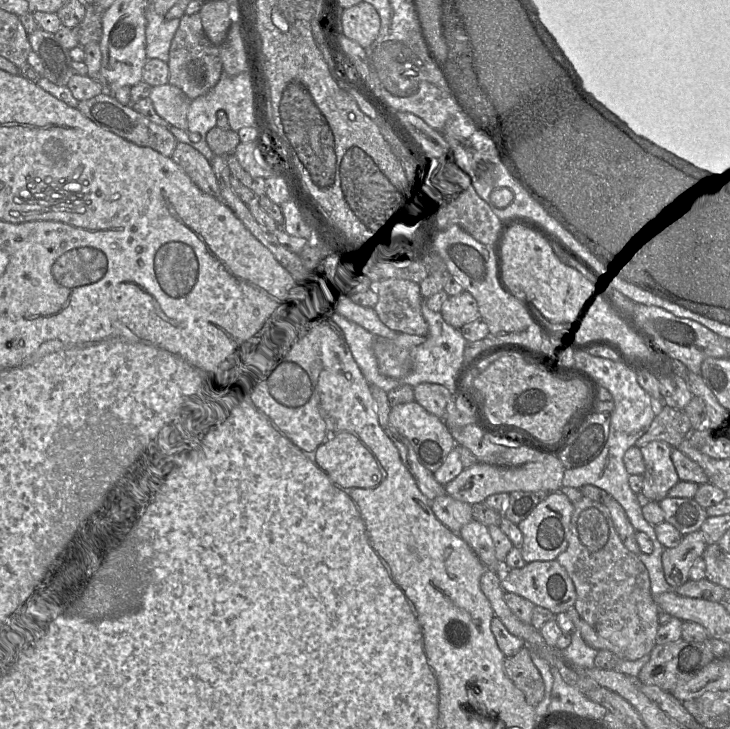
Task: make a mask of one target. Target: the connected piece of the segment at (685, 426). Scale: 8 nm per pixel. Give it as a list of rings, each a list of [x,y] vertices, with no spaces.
[[[657,405],[657,414],[648,431],[635,443],[643,447],[652,441],[665,441],[677,448],[692,432],[692,425],[683,410],[674,409],[667,405]]]

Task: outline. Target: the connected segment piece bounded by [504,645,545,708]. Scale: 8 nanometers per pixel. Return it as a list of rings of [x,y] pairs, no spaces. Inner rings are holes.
[[[525,645],[513,657],[506,658],[504,670],[513,684],[522,691],[527,704],[537,707],[545,696],[545,686],[530,657],[530,648]]]

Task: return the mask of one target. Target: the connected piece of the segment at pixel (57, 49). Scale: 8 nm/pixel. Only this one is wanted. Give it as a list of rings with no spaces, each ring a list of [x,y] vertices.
[[[41,28],[28,35],[33,52],[43,64],[42,78],[58,86],[67,86],[73,75],[69,50],[63,47],[53,33]]]

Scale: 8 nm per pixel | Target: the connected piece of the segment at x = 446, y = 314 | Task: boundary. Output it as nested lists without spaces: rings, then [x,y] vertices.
[[[466,290],[458,295],[449,296],[442,306],[441,314],[449,325],[457,329],[479,317],[477,302]]]

